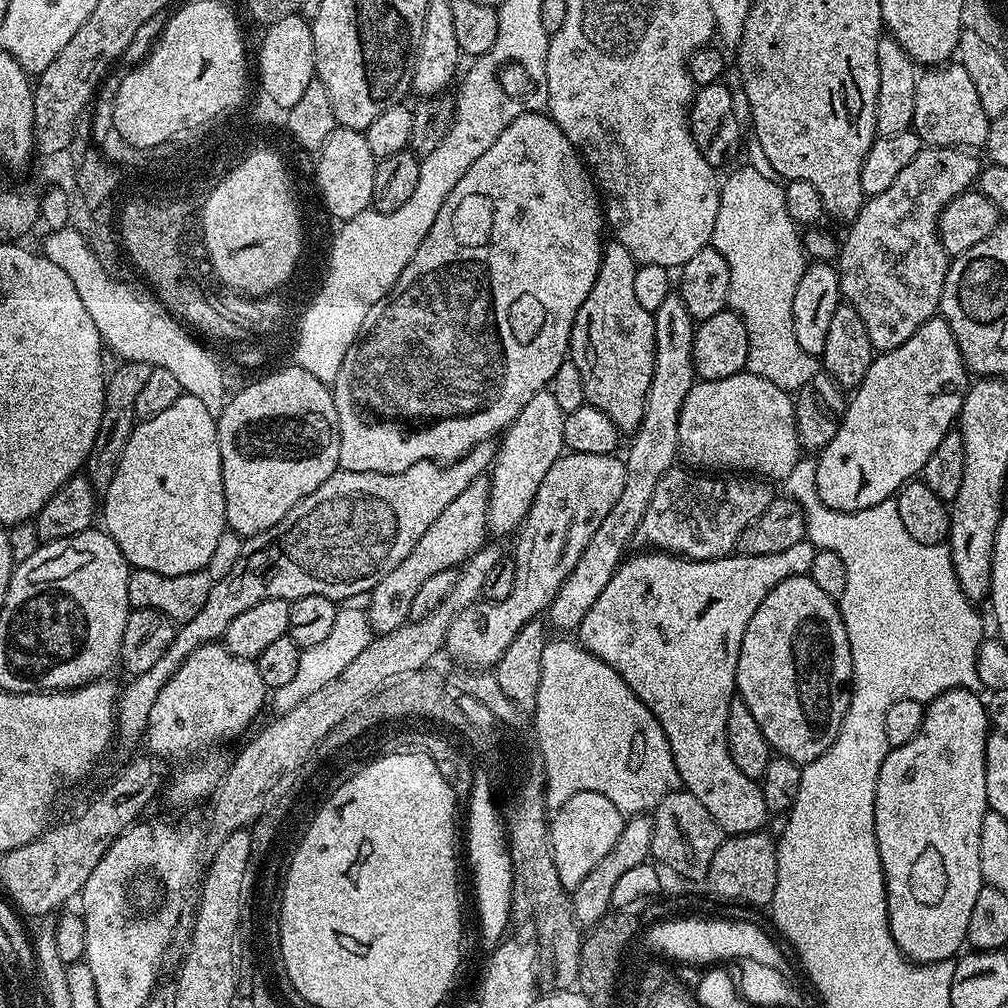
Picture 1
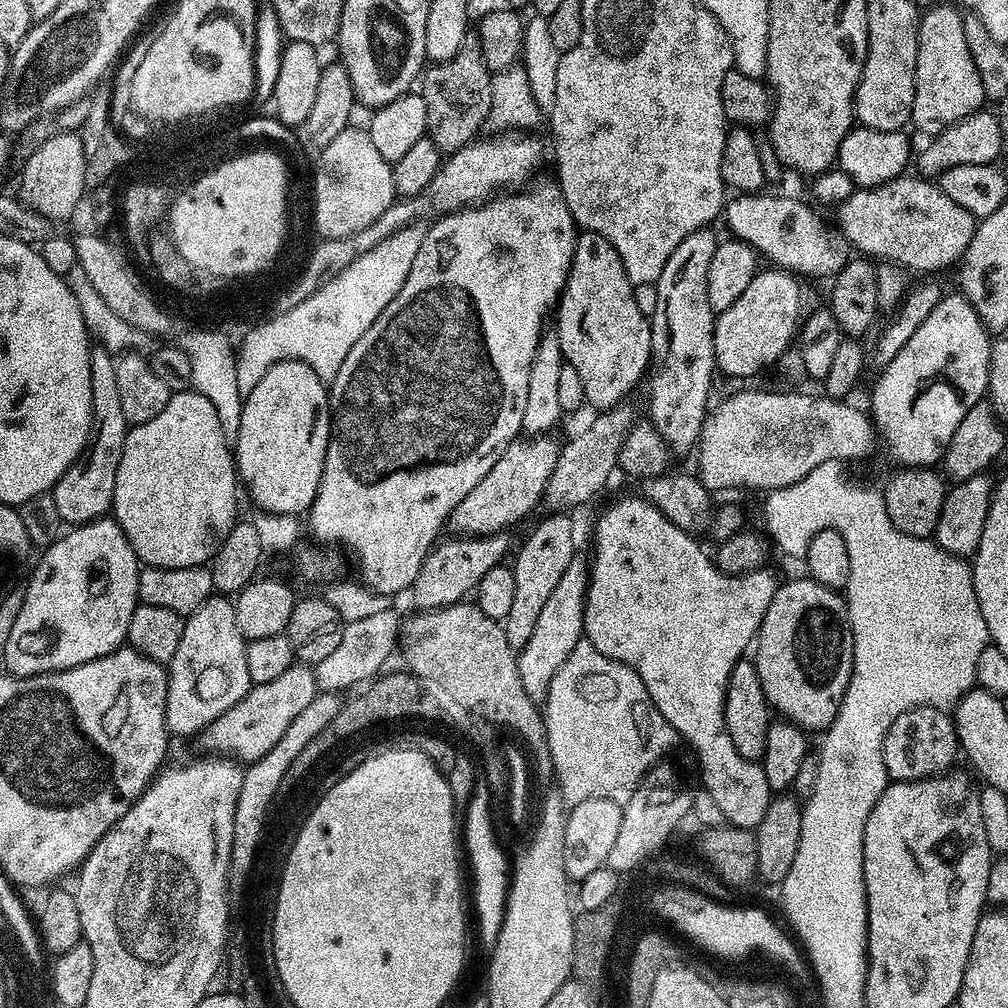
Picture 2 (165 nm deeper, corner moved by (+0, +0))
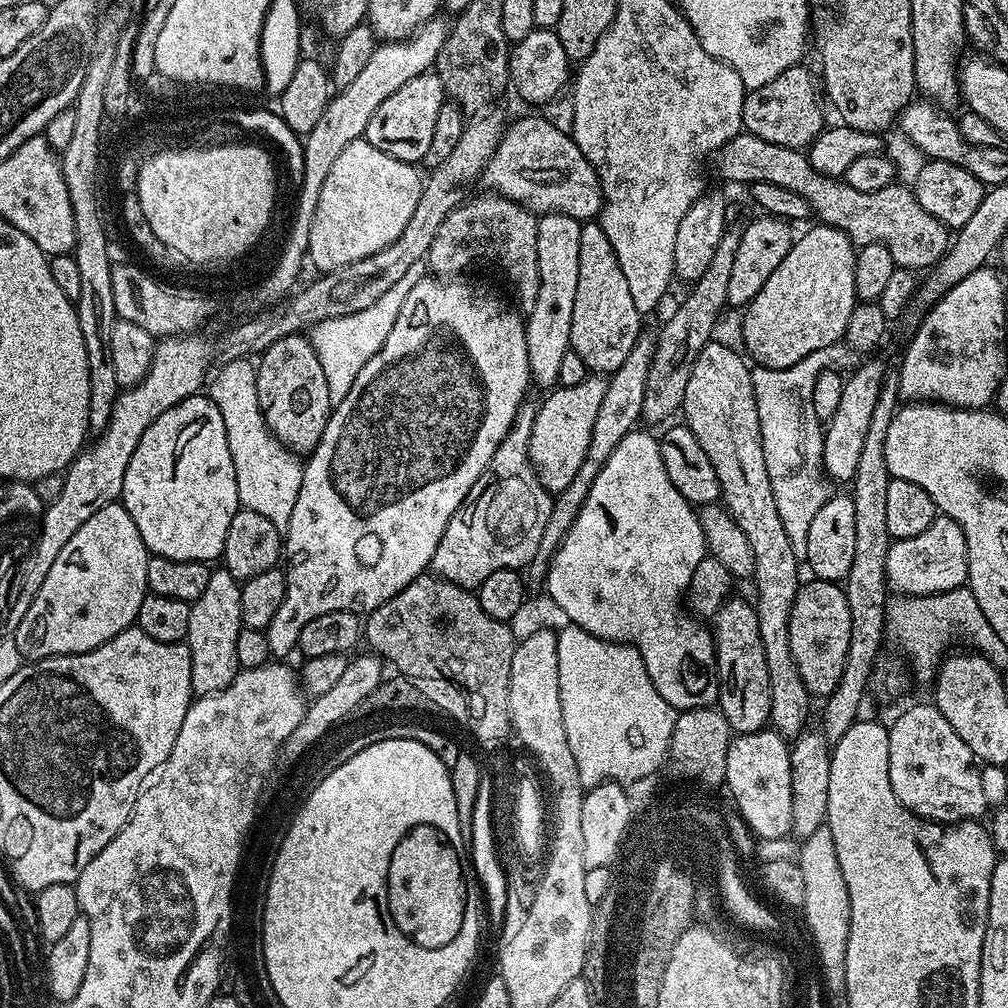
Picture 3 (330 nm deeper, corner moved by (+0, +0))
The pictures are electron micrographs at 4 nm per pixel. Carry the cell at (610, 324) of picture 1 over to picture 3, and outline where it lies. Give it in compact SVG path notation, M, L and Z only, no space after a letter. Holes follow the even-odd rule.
M599 223L581 227L582 243L578 245L578 294L574 294L574 318L570 322L571 351L577 352L589 370L596 374L618 371L634 349L642 333L641 309L634 306L630 285L618 266L618 254Z

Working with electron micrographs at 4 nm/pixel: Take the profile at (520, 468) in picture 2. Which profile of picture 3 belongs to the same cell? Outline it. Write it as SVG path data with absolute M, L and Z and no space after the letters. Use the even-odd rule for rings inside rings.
M589 374L578 386L557 386L547 393L544 401L539 401L532 433L528 439L528 453L536 475L544 483L545 488L553 494L560 493L570 485L590 449L591 435L594 434L594 422L597 421L598 410L601 409L602 398L606 395L608 380L600 374Z

